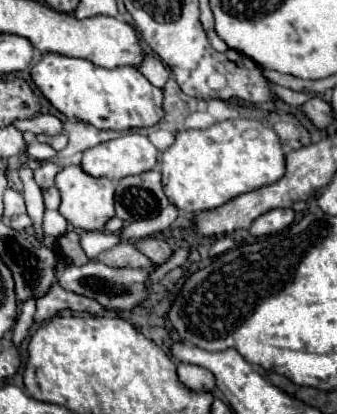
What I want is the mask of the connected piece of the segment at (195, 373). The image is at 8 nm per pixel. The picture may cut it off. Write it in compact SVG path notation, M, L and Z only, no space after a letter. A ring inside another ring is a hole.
M180 363L178 365L178 375L180 375L180 381L192 391L214 391L216 389L214 373L200 367L200 365Z

